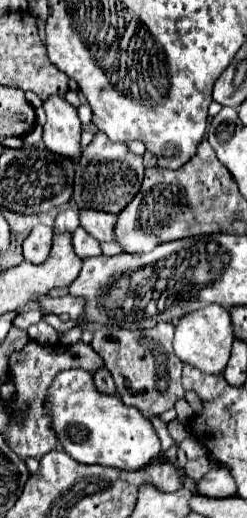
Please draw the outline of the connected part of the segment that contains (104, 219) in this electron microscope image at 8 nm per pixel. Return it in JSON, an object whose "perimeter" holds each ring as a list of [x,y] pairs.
{"perimeter":[[[81,211],[81,227],[101,243],[115,241],[115,219],[103,211]]]}

